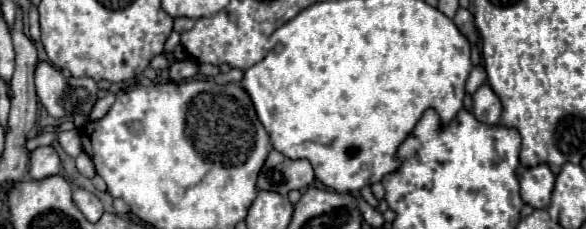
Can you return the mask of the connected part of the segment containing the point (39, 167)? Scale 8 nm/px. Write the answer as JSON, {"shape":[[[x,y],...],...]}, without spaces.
{"shape":[[[39,146],[31,152],[29,176],[33,180],[41,180],[41,178],[59,174],[59,170],[61,170],[61,160],[53,146]]]}

